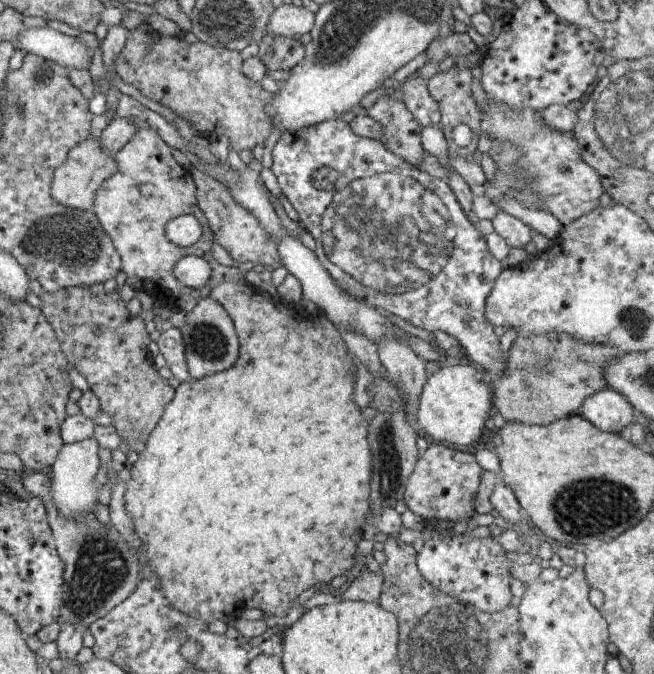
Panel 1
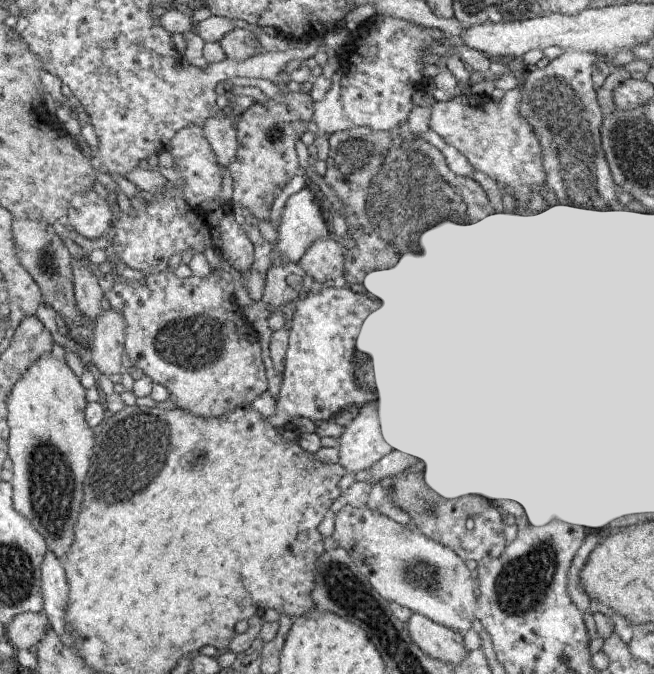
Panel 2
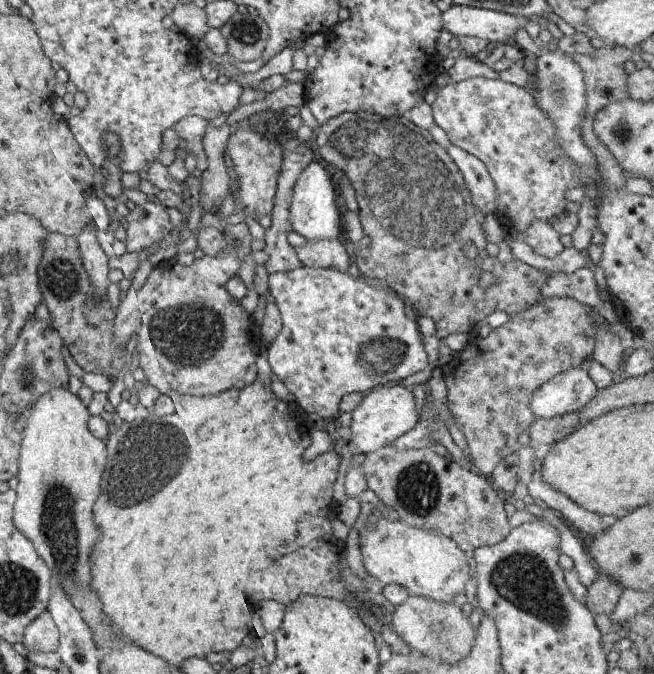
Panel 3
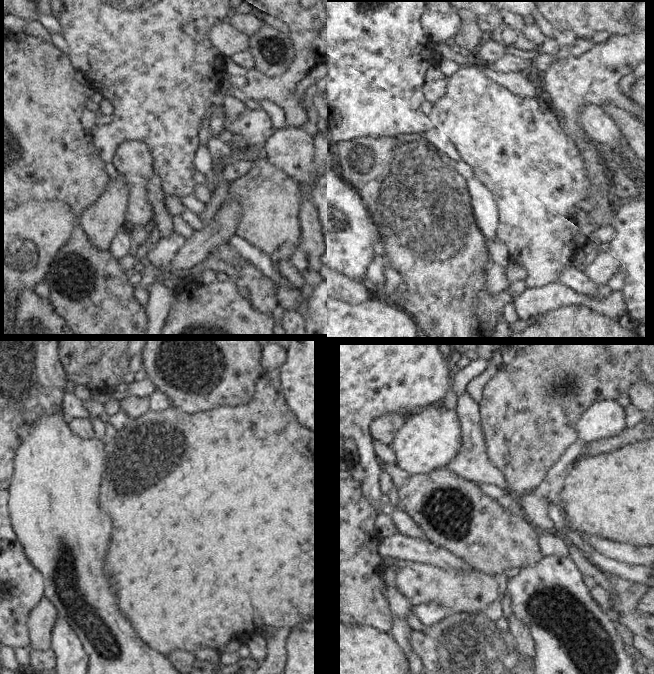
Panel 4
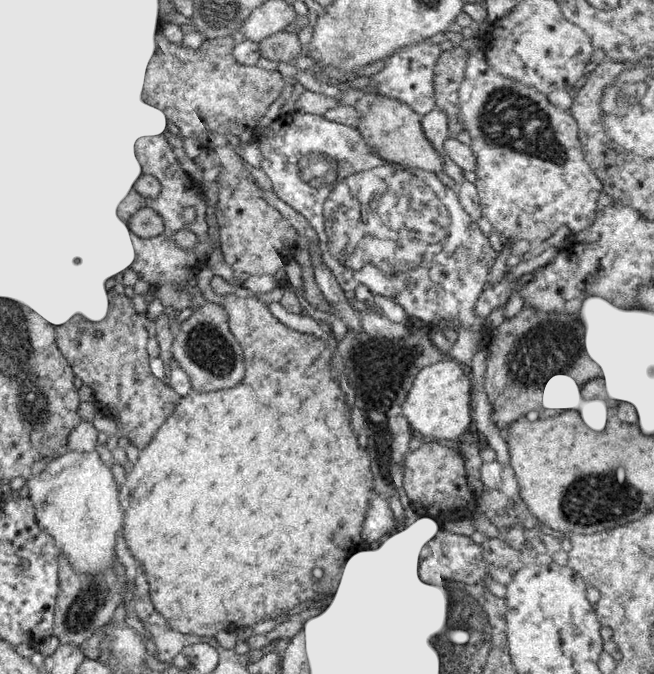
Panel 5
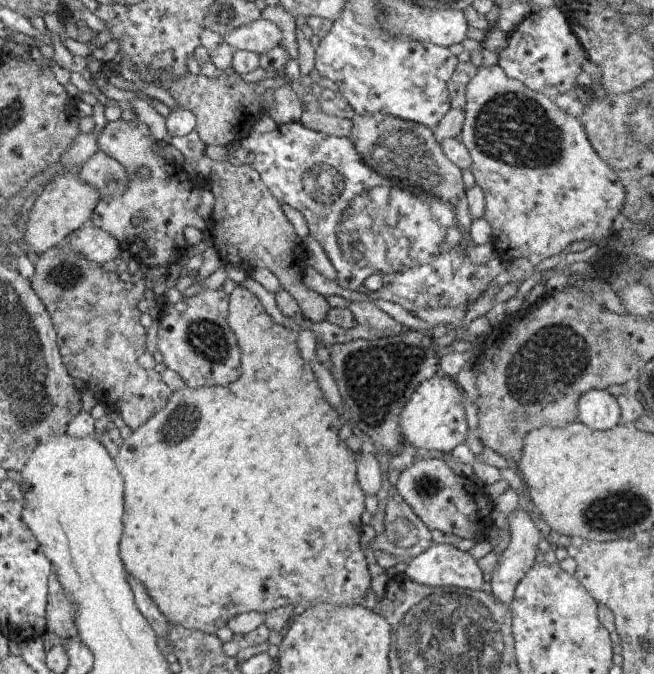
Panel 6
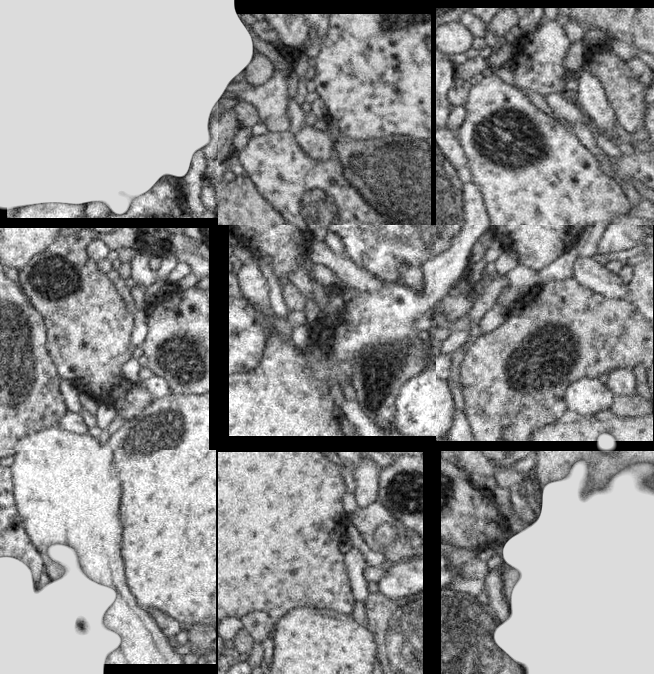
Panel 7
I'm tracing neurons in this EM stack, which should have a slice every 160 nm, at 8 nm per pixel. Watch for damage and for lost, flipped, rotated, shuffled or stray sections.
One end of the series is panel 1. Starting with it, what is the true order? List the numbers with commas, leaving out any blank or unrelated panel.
1, 5, 6, 7, 4, 3, 2

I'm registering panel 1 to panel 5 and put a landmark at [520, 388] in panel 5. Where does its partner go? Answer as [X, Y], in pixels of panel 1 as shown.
[524, 398]

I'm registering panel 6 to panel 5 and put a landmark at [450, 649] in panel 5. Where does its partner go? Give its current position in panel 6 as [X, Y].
[446, 639]

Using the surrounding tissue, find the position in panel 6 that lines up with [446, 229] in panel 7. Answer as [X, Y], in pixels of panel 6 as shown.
[447, 238]

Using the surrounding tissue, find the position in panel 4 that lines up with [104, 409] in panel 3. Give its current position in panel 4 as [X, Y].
[95, 409]

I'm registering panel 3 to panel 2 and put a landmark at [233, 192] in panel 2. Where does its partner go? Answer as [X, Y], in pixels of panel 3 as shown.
[227, 180]

